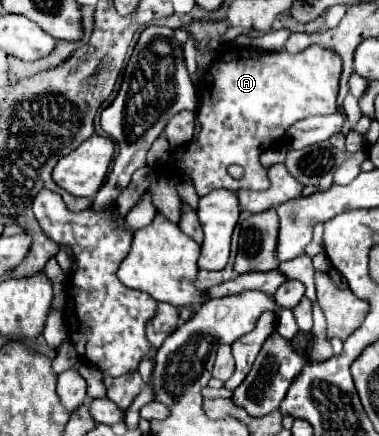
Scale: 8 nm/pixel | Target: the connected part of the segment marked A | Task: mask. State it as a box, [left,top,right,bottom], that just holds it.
[168,46,342,196]

